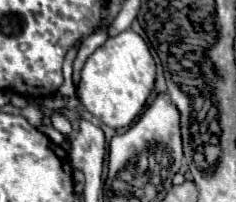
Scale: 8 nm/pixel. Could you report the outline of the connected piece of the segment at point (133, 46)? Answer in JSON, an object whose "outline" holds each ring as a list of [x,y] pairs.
{"outline":[[[126,29],[114,37],[110,37],[102,47],[98,47],[84,63],[80,71],[78,97],[86,111],[90,111],[104,125],[120,129],[128,127],[144,109],[148,95],[152,93],[156,83],[156,63],[146,45],[146,41]]]}

